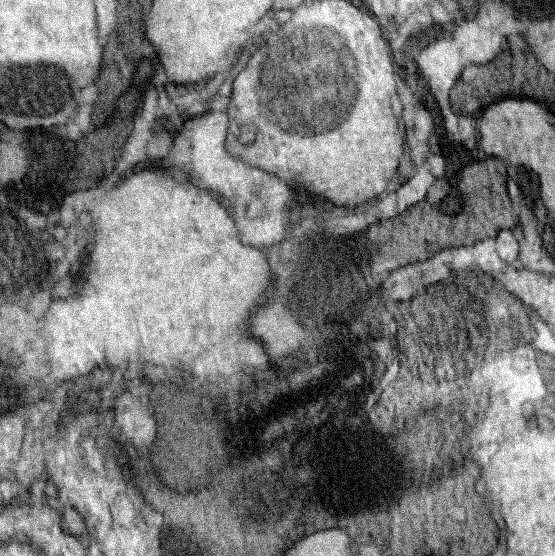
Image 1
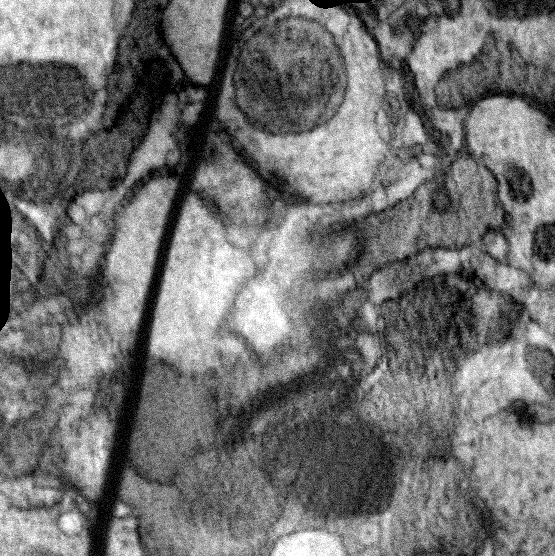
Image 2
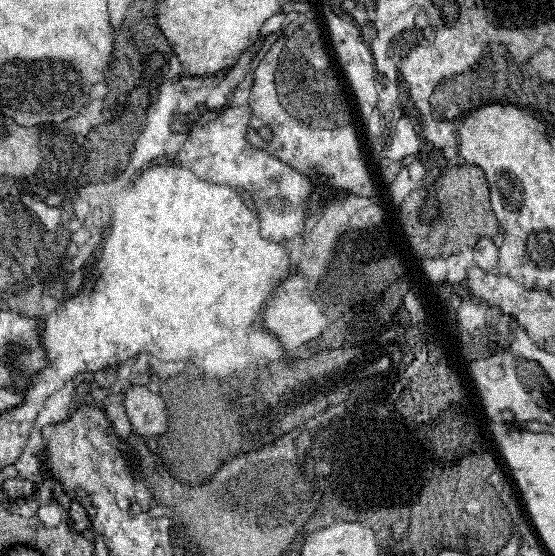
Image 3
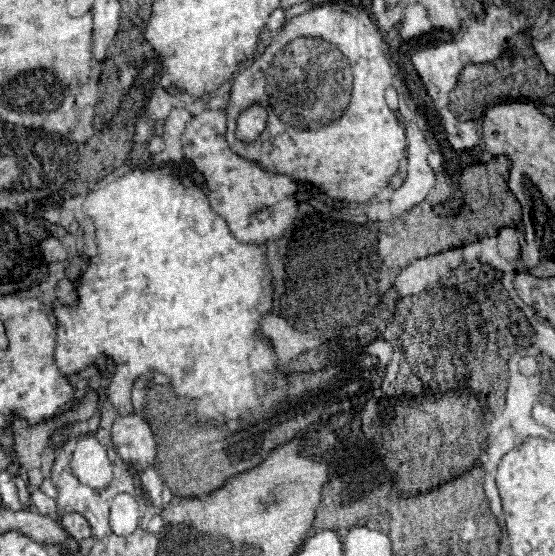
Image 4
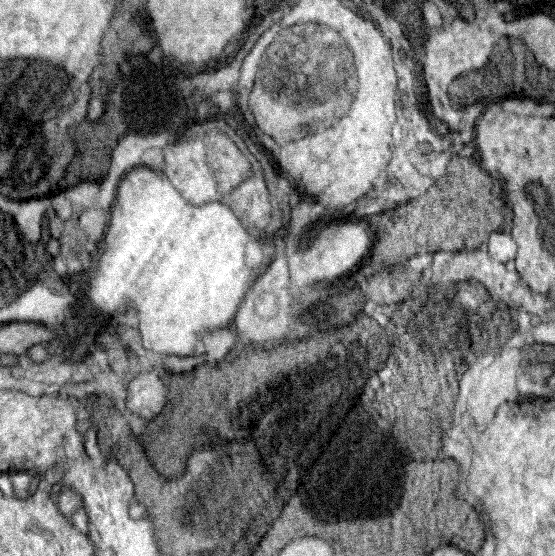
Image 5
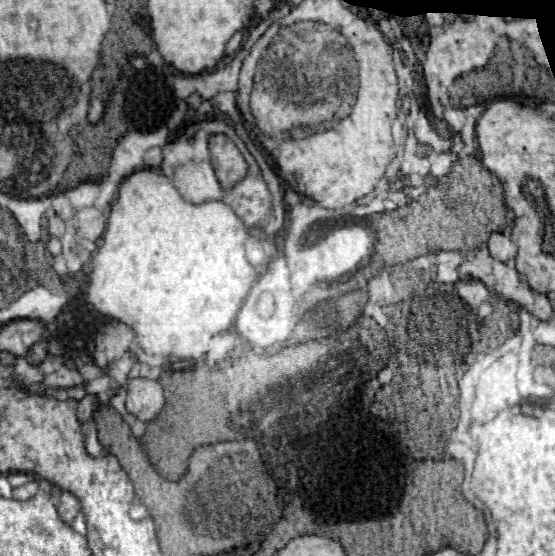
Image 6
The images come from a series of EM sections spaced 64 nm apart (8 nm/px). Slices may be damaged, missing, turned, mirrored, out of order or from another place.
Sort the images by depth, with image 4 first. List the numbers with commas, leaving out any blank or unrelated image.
4, 1, 3, 2, 6, 5

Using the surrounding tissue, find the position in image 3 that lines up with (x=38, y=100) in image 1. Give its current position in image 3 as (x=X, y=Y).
(x=47, y=97)

